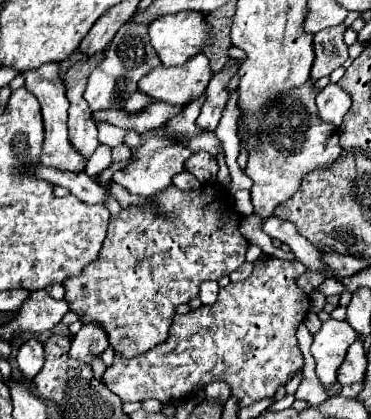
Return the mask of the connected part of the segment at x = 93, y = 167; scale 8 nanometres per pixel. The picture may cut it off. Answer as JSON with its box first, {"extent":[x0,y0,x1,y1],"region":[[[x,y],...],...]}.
{"extent":[85,145,111,177],"region":[[[99,145],[97,151],[93,153],[93,157],[87,161],[85,173],[89,173],[89,177],[93,177],[93,175],[99,175],[109,165],[111,165],[111,149],[107,145]]]}

